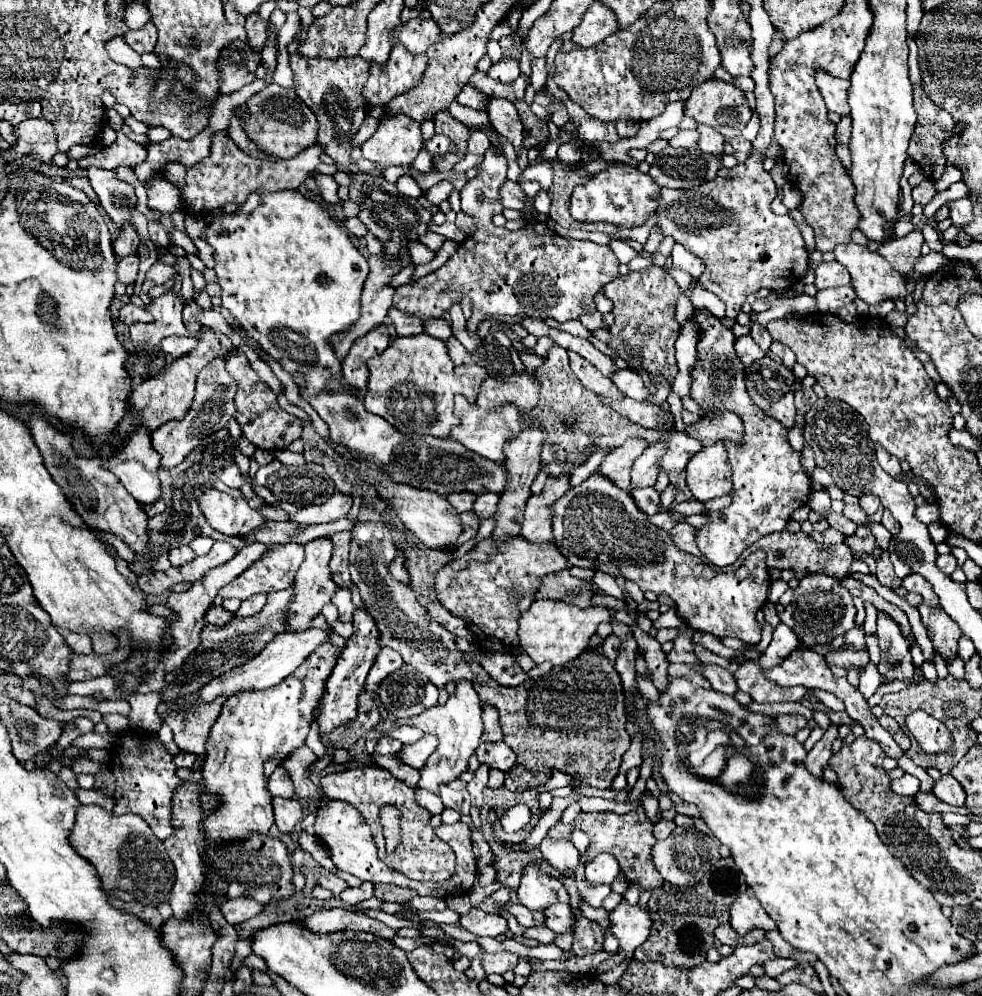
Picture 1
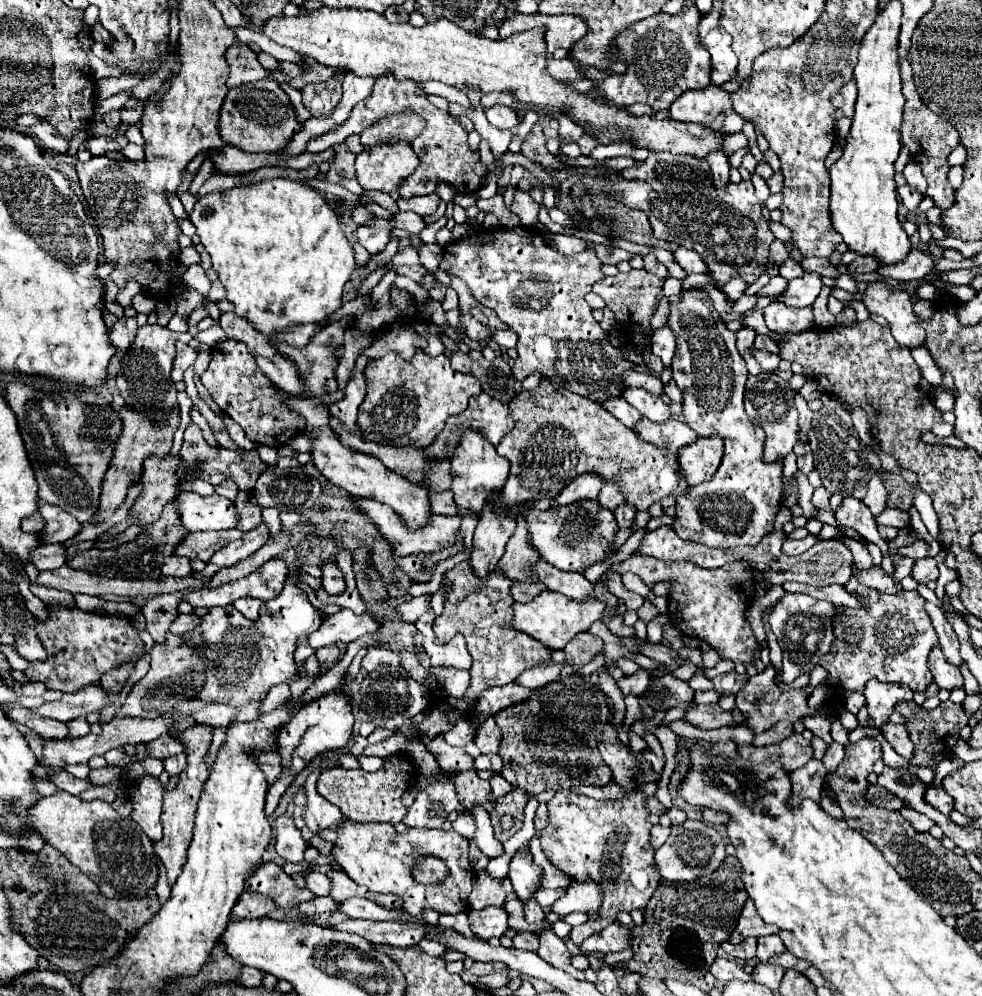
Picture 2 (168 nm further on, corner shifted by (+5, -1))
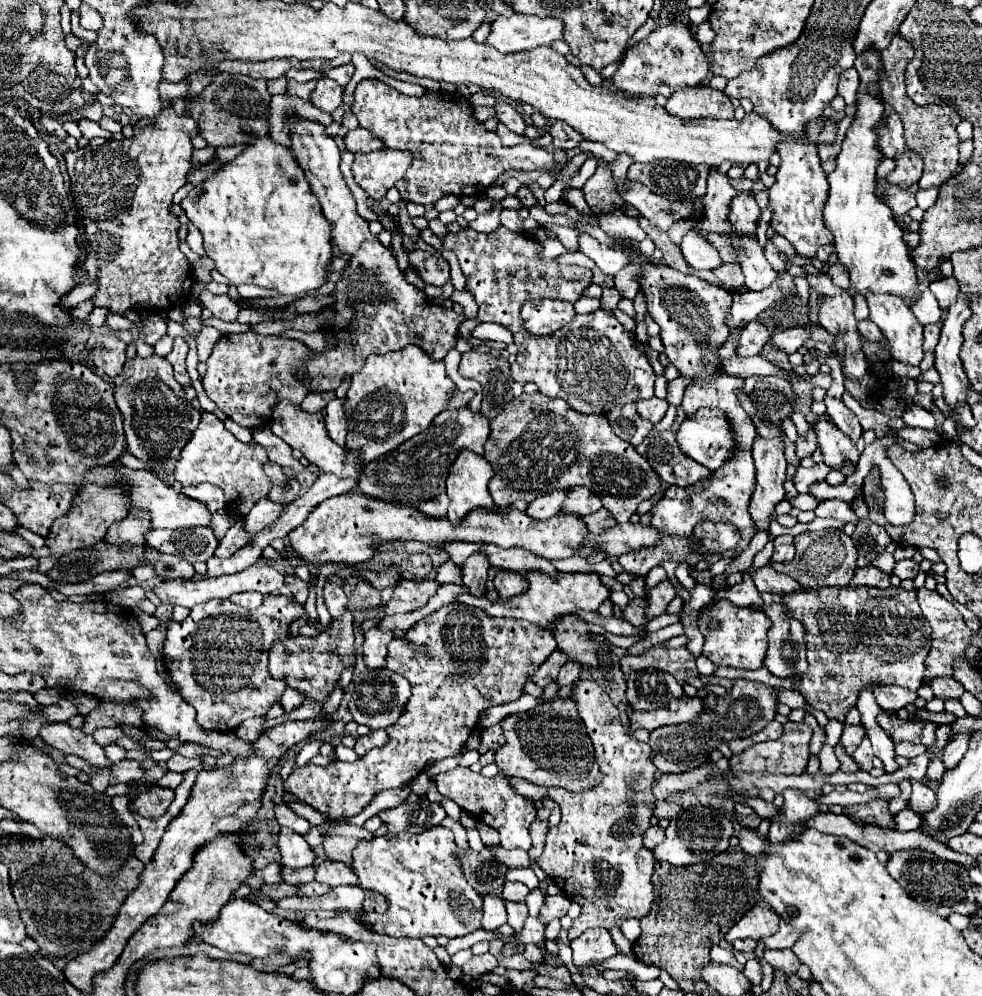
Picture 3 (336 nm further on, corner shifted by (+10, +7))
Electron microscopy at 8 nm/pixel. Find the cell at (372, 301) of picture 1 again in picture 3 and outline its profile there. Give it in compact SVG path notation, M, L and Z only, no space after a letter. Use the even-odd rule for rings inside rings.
M258 332L246 334L226 334L222 336L210 358L206 360L206 374L202 386L212 402L236 424L244 428L264 428L272 420L272 410L278 402L288 400L300 406L304 396L310 392L304 378L298 372L304 370L306 358L312 350L294 338L286 336L262 336Z

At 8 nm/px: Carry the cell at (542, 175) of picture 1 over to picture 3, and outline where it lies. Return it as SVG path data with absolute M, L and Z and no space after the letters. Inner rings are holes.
M578 230L578 244L580 244L580 252L584 252L588 258L592 258L596 262L596 266L614 276L622 266L626 266L630 260L628 256L622 252L622 250L614 250L614 248L608 248L604 244L600 244L598 240L594 240L592 236L584 234Z

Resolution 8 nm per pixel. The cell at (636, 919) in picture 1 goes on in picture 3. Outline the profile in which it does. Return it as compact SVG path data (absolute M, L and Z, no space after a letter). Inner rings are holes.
M590 928L578 938L570 942L570 948L574 952L574 964L576 966L592 966L594 962L602 962L614 954L618 954L612 936L606 928Z

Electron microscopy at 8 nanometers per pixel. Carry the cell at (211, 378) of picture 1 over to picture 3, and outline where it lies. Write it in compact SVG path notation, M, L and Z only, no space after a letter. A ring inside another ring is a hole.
M130 508L128 516L114 522L106 532L106 542L110 544L144 544L144 534L150 530L150 512Z

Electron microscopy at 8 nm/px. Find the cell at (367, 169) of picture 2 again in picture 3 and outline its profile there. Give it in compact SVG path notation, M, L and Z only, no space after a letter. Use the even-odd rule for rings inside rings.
M382 148L368 154L356 154L352 174L356 184L374 200L384 198L406 170L412 166L412 154L406 150Z

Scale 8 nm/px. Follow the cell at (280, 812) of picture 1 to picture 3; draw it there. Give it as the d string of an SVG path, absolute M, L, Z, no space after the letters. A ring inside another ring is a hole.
M282 826L278 832L278 850L282 856L282 866L304 868L314 862L314 852L304 840L304 836L296 834L292 828Z

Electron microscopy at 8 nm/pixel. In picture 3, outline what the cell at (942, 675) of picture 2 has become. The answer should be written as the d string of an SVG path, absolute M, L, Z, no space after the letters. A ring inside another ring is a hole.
M946 676L946 678L932 678L932 690L934 690L934 696L946 700L946 698L960 698L962 692L964 692L964 686L960 682L956 682L954 678Z

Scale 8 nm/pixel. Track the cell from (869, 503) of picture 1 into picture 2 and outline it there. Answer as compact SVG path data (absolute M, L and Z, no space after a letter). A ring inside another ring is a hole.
M845 496L841 506L835 510L835 522L843 528L851 528L855 530L863 540L867 542L873 542L877 544L879 548L883 548L883 544L887 544L879 532L877 532L877 524L875 524L875 518L873 514L869 512L869 508L853 498L853 496Z

